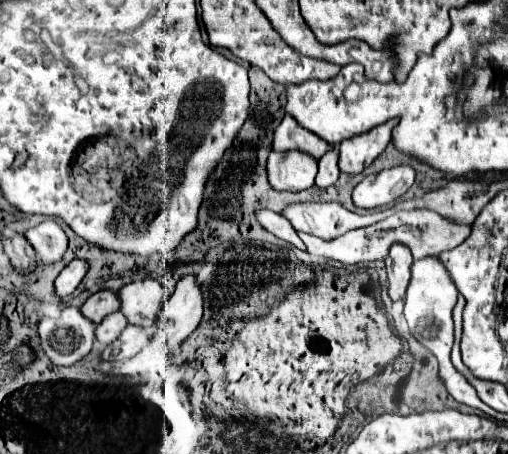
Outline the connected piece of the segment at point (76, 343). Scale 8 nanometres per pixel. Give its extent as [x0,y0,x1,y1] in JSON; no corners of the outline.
[39,308,95,366]

